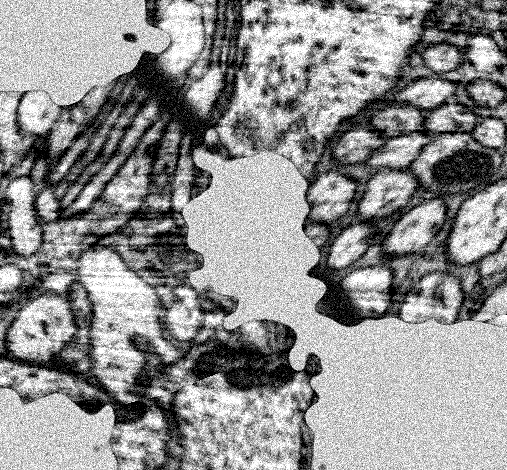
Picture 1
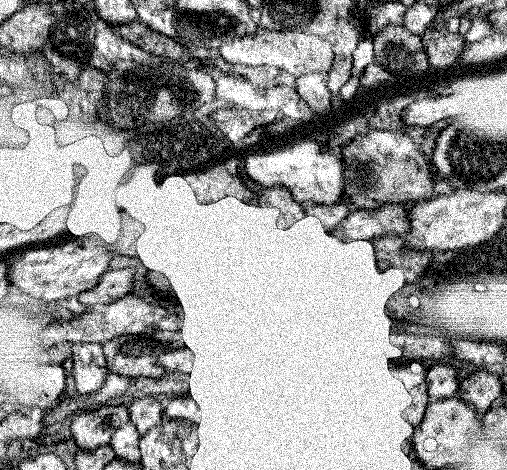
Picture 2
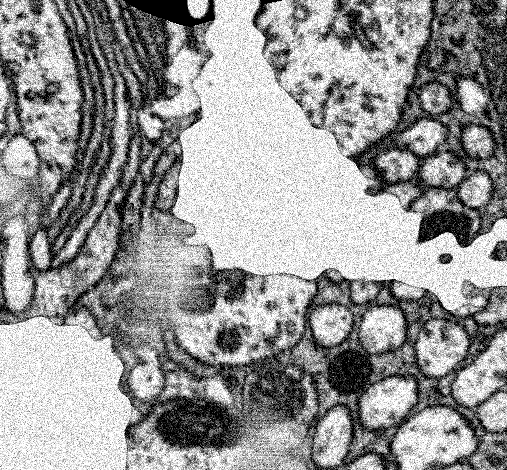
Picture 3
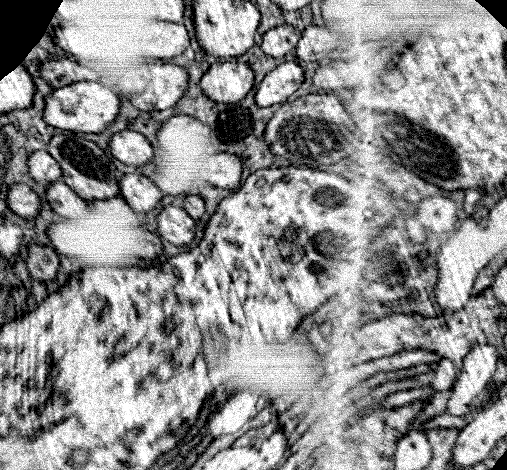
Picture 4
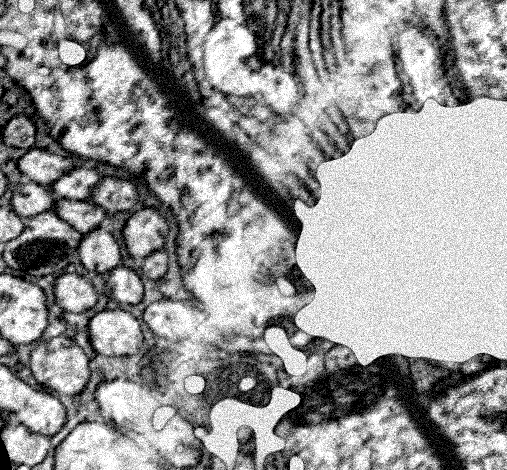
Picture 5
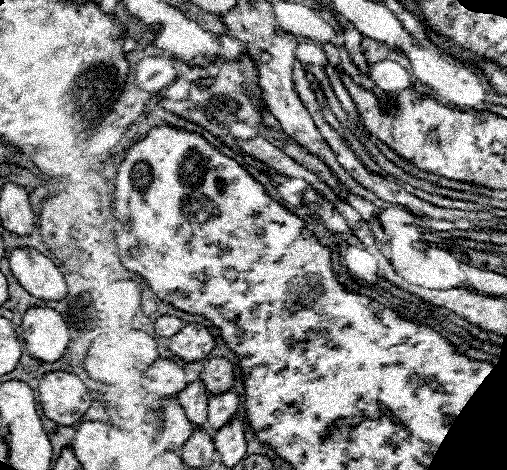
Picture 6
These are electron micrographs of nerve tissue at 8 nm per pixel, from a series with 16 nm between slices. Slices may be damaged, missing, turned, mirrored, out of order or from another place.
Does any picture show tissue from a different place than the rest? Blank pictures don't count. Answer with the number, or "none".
2

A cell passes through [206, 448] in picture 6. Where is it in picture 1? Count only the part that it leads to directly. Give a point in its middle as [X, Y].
[452, 118]

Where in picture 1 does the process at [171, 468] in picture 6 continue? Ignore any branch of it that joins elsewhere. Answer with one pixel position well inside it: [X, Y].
[492, 134]

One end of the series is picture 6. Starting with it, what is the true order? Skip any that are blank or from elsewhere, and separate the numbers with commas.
6, 5, 4, 3, 1

